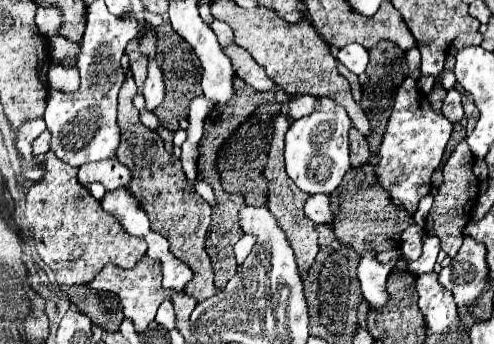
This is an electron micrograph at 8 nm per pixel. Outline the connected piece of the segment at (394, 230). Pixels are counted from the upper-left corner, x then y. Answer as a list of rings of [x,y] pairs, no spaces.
[[[362,166],[348,170],[344,182],[328,196],[334,212],[332,230],[336,238],[350,244],[360,254],[366,246],[374,246],[382,252],[400,248],[400,234],[414,222],[408,212],[392,206],[388,192],[376,184],[376,178],[372,174],[364,174]]]

